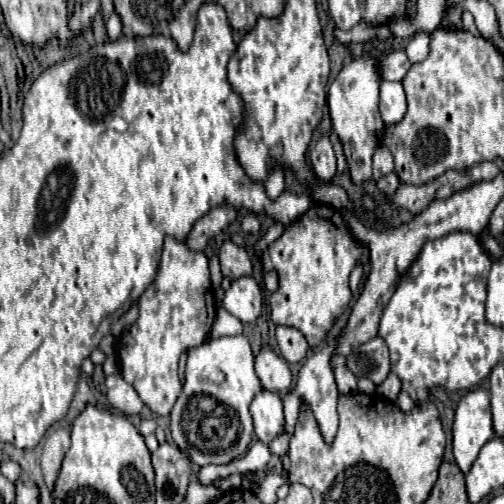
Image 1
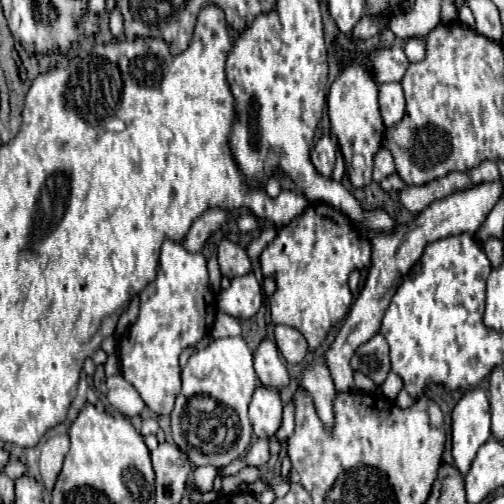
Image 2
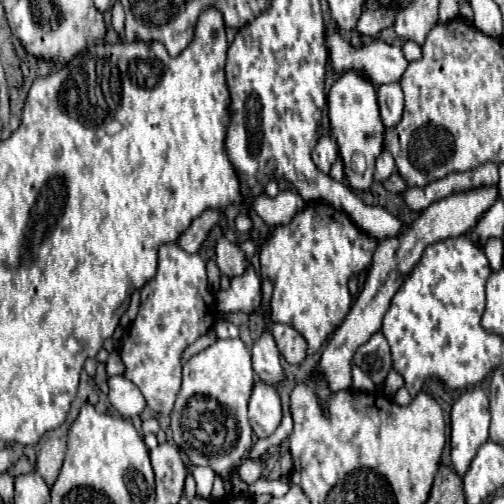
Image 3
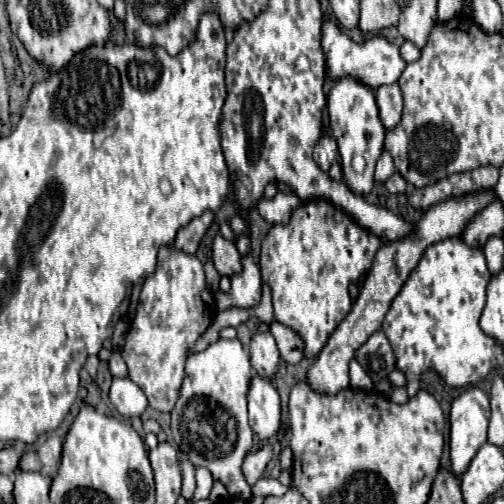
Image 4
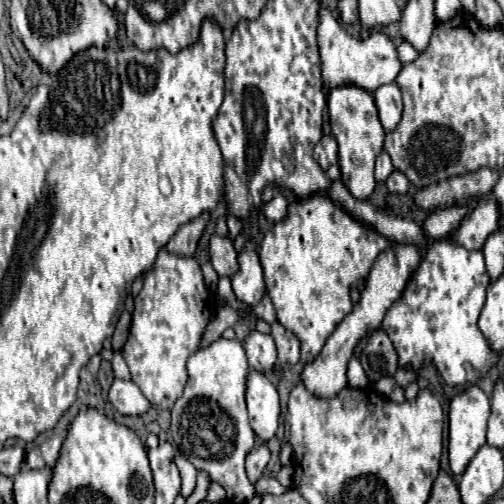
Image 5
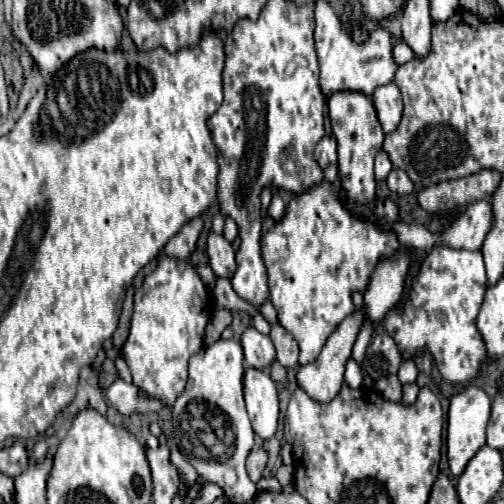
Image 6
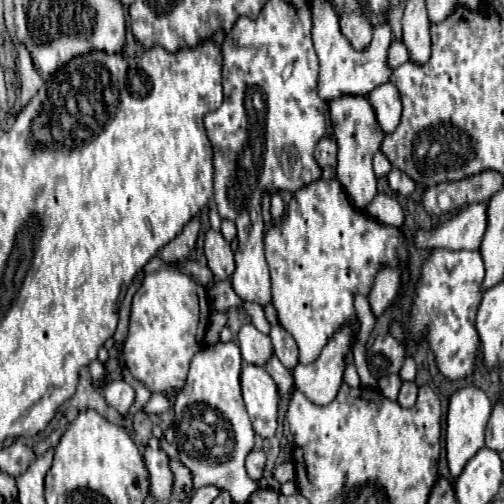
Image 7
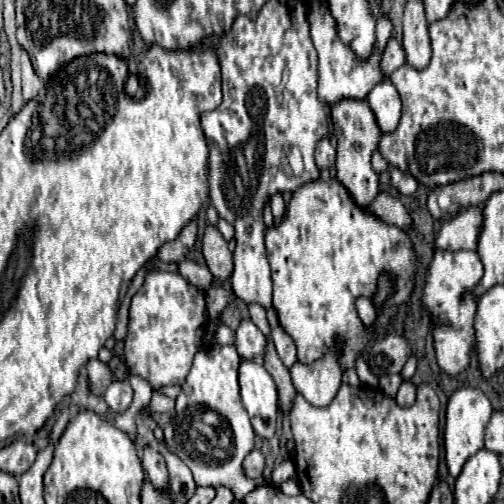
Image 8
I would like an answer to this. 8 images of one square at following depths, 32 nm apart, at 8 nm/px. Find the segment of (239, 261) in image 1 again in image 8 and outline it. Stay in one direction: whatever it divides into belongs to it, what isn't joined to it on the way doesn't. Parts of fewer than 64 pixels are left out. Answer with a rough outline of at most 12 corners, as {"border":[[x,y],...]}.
{"border":[[208,226],[202,254],[216,280],[232,274],[232,252],[222,234]]}

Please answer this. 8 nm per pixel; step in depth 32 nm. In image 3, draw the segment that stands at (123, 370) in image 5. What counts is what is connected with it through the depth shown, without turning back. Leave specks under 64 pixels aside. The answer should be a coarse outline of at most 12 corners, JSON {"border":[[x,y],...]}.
{"border":[[117,351],[110,353],[106,371],[112,377],[121,374],[124,364]]}

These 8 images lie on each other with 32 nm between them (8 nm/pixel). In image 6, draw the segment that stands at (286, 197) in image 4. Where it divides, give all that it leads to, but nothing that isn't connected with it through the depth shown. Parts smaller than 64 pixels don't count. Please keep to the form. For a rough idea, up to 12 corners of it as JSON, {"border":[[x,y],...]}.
{"border":[[278,193],[268,208],[268,216],[280,220],[286,204]]}

